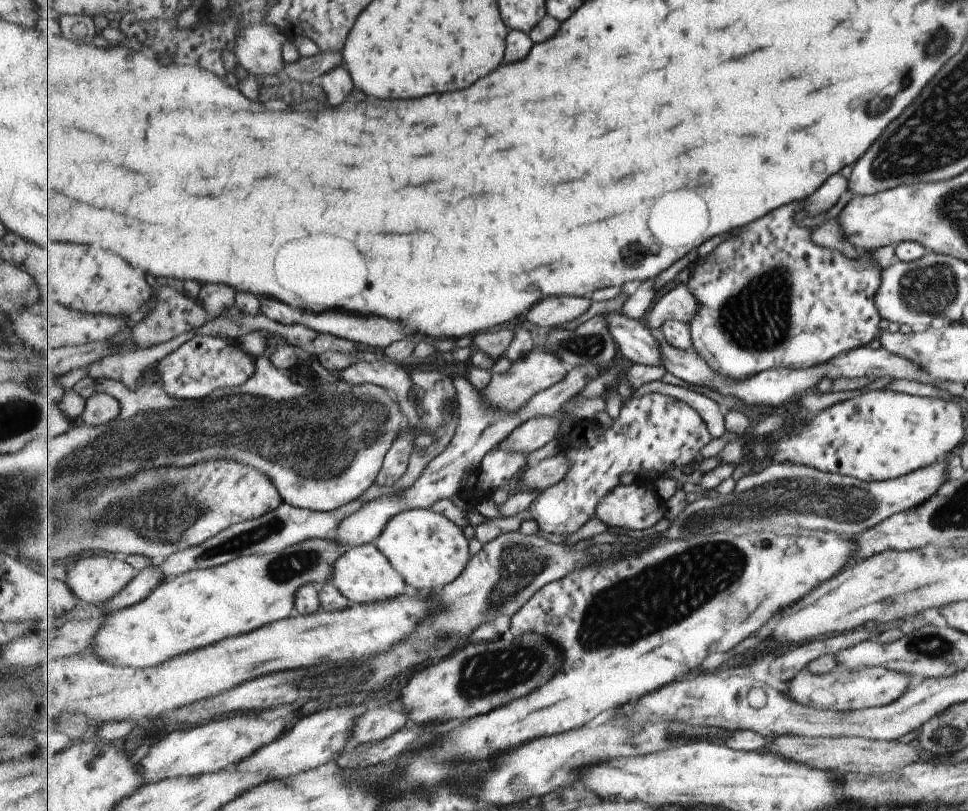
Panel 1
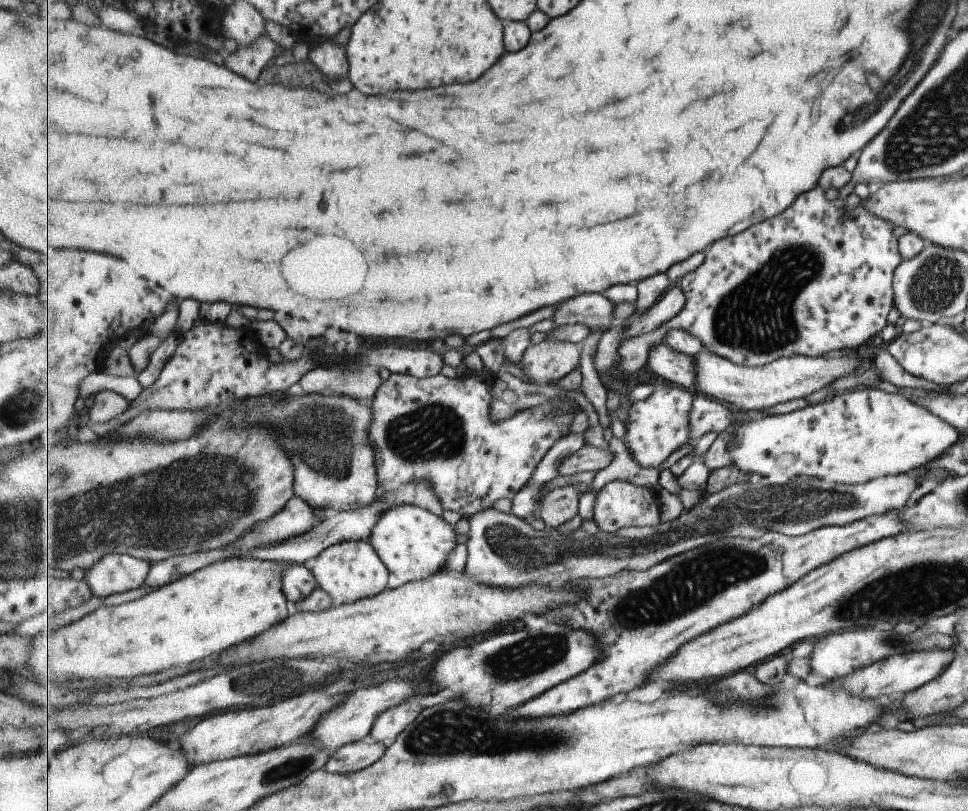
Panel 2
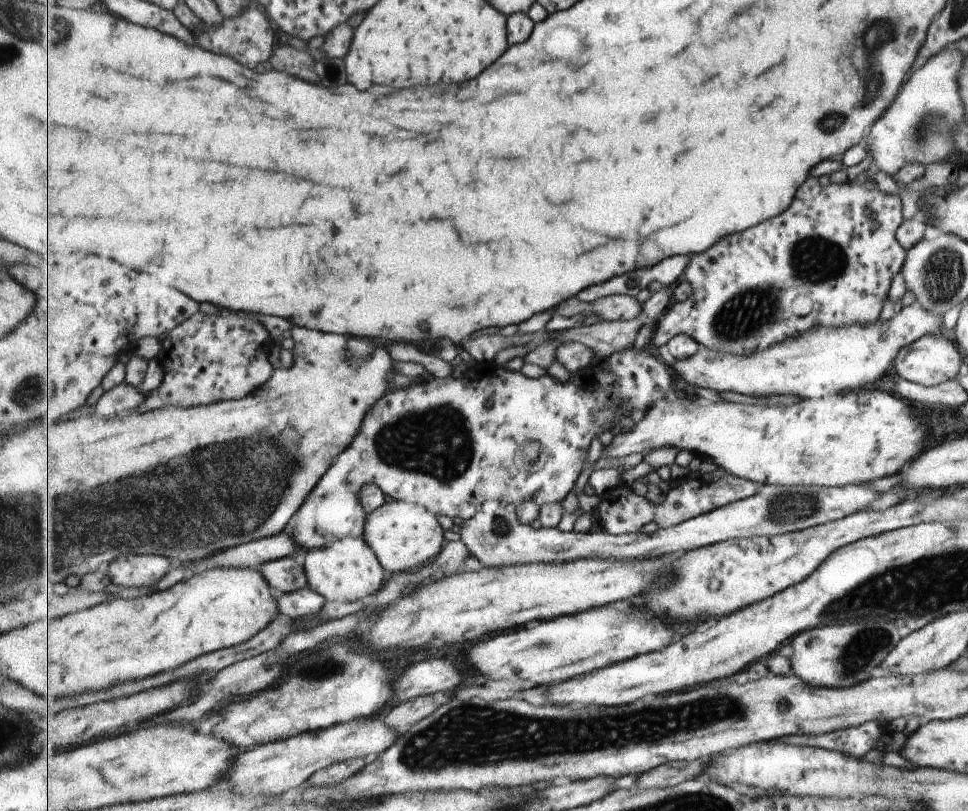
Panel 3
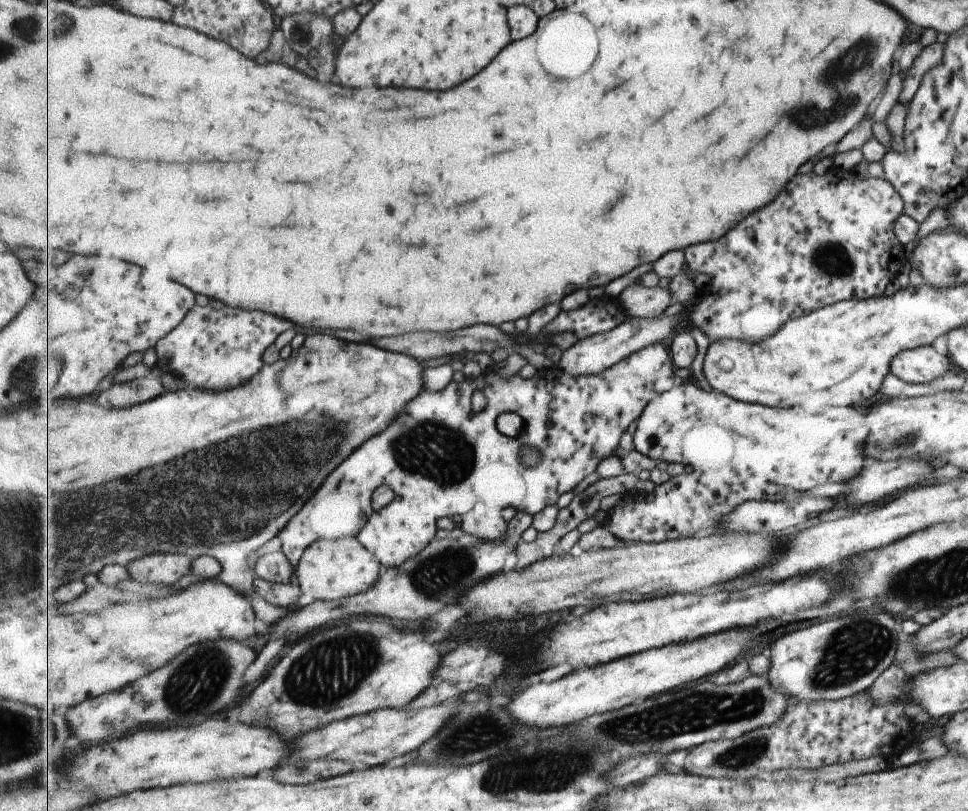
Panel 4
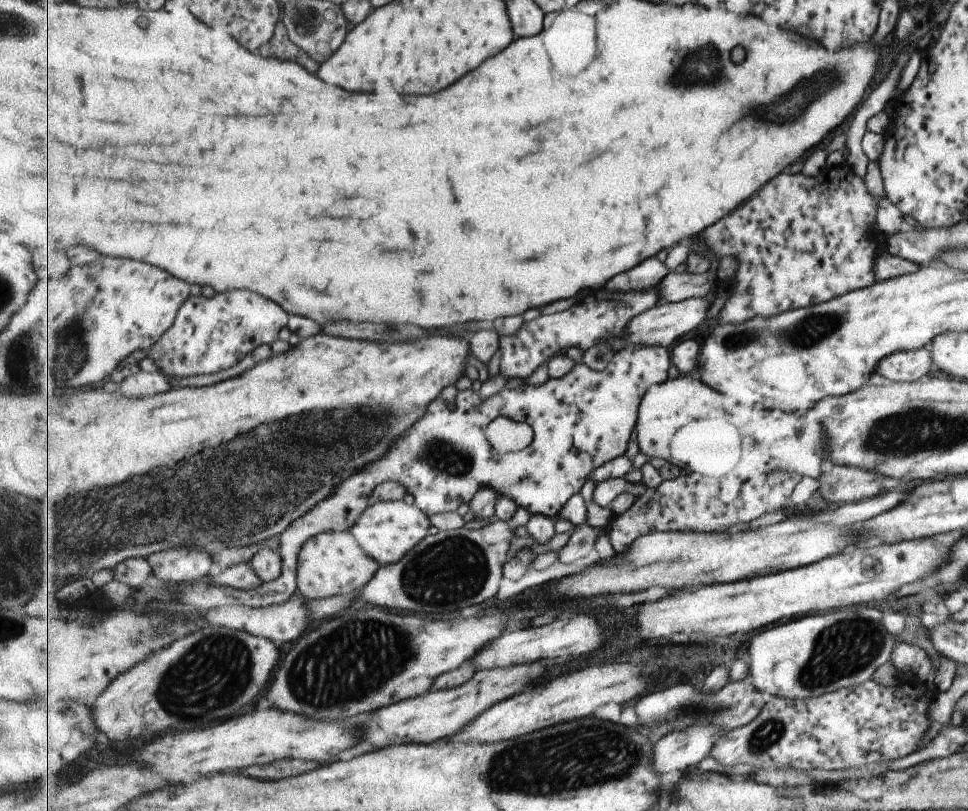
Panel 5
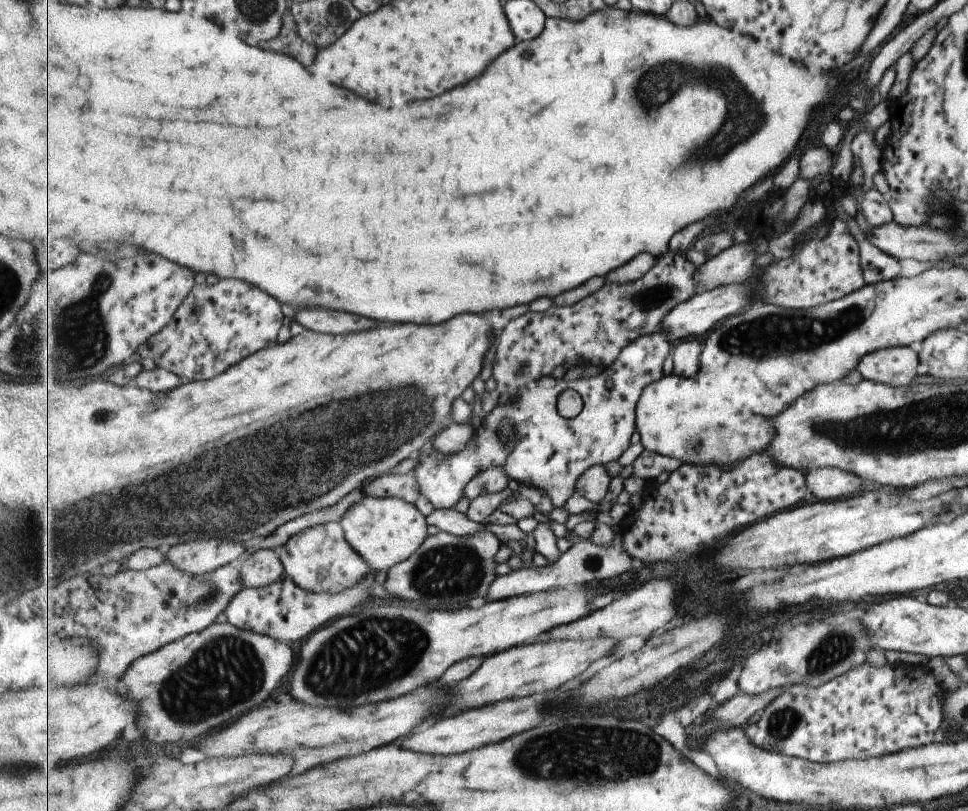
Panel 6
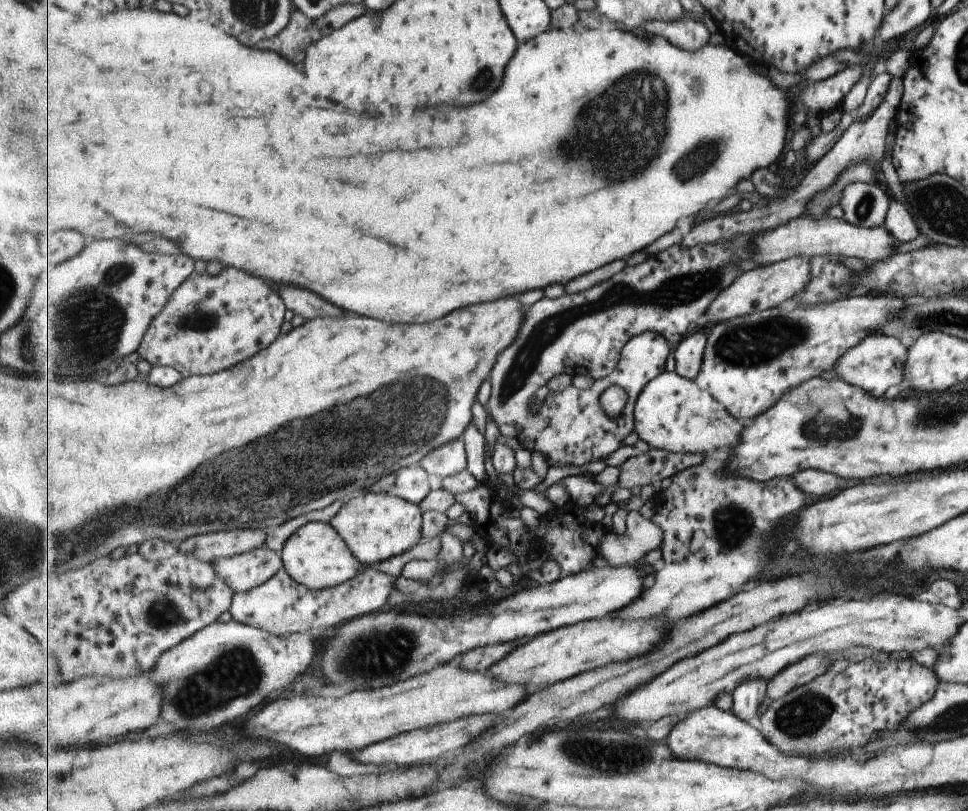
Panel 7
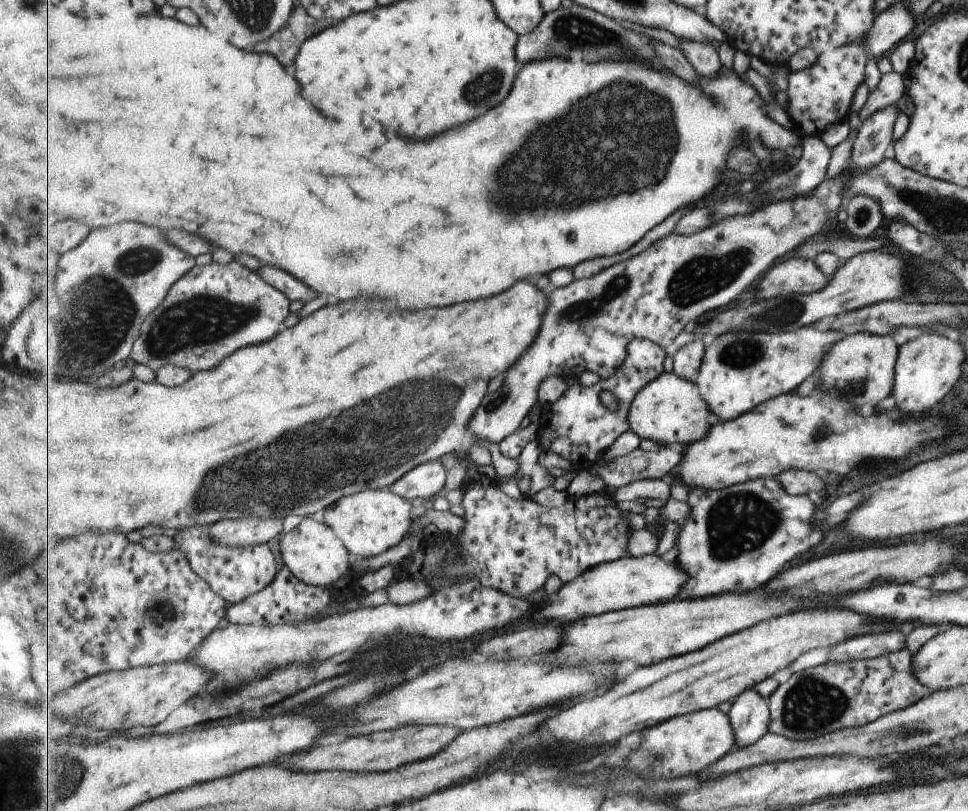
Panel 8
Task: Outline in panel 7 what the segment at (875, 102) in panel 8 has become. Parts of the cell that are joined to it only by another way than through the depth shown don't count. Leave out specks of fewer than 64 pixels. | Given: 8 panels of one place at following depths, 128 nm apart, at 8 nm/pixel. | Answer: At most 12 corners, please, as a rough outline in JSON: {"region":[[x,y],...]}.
{"region":[[891,77],[876,109],[853,122],[785,200],[693,226],[686,247],[765,232],[803,214],[806,201],[850,165],[878,165],[902,95]]}

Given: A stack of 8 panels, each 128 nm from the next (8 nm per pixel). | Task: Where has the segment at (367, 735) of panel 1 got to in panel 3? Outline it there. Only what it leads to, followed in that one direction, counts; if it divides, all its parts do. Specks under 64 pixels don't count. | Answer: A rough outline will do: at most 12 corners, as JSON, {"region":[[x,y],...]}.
{"region":[[429,695],[393,707],[385,724],[404,733],[439,707]]}

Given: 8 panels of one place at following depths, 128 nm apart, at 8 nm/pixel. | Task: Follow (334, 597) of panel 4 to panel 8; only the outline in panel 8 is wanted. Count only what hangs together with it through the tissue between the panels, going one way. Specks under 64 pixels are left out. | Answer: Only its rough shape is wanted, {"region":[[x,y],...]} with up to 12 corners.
{"region":[[305,517],[280,536],[285,566],[331,587],[354,558],[325,521]]}

